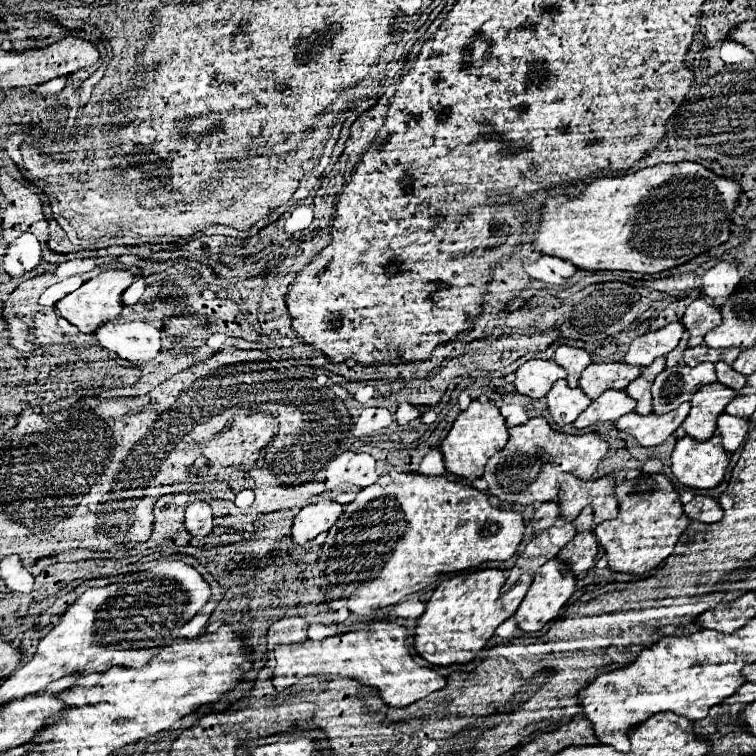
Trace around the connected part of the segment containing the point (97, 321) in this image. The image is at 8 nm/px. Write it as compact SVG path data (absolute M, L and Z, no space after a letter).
M102 271L98 277L86 281L74 293L60 299L56 303L56 309L58 309L60 317L64 317L68 323L76 325L80 329L80 333L94 333L100 325L120 317L120 311L124 307L120 297L132 283L134 283L134 275L130 271Z

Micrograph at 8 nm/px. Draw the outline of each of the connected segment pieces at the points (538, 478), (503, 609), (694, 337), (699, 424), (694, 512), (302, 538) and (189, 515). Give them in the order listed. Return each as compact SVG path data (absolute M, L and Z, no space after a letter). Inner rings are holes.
M536 417L526 425L510 427L506 447L486 463L484 479L488 481L488 495L500 499L500 503L544 503L556 501L558 495L558 473L572 473L574 477L588 481L592 479L600 459L608 451L608 443L596 433L566 435L554 431L546 419Z
M494 569L466 571L444 579L432 593L430 601L426 603L426 611L418 619L418 625L414 629L416 653L430 665L438 667L474 661L494 635L496 627L516 613L530 583L532 575L524 573L514 587L510 587L506 593L498 593L498 587L494 583Z
M704 299L692 301L688 305L684 317L682 317L682 323L684 323L684 327L690 333L688 345L690 347L702 345L704 343L704 335L708 331L712 331L714 327L718 327L720 321L722 321L722 317L720 317L720 311L716 307L708 305Z
M720 383L702 387L690 401L690 405L692 405L690 415L682 423L686 435L696 441L708 441L716 433L718 415L724 411L726 403L730 403L734 395L736 395L736 391L732 391Z
M696 495L688 505L684 505L684 513L690 519L702 521L702 523L718 523L722 519L722 509L716 499L706 495Z
M320 499L318 503L300 509L300 513L294 517L292 523L292 541L296 545L302 545L318 537L320 533L328 531L338 521L340 515L342 515L342 505L330 499Z
M196 501L186 509L186 519L184 519L184 527L186 531L194 537L194 539L204 539L206 535L212 533L214 521L212 521L212 509L208 503L204 501Z

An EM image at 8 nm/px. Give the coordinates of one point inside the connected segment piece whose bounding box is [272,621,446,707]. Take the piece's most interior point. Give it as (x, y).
(372, 657)

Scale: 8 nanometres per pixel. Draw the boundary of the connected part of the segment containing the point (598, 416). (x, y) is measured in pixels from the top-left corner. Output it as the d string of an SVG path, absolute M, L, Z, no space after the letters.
M606 391L596 401L588 405L588 409L572 423L576 429L586 429L594 423L616 421L626 413L632 413L636 401L628 397L624 391Z

